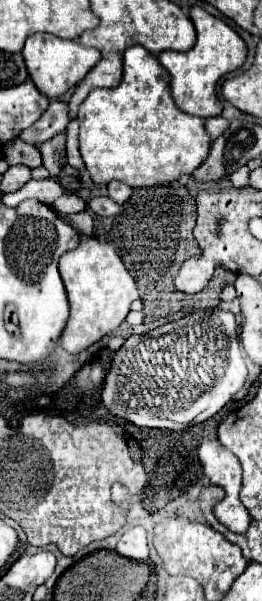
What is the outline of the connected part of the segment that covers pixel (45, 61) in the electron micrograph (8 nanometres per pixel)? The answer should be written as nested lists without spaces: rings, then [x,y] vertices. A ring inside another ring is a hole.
[[[50,33],[30,35],[26,39],[22,55],[24,55],[32,83],[38,87],[38,91],[42,95],[48,95],[48,99],[56,99],[56,97],[64,95],[70,87],[78,85],[100,59],[100,53],[96,49],[84,47],[78,41],[64,41],[64,39],[54,37]]]

